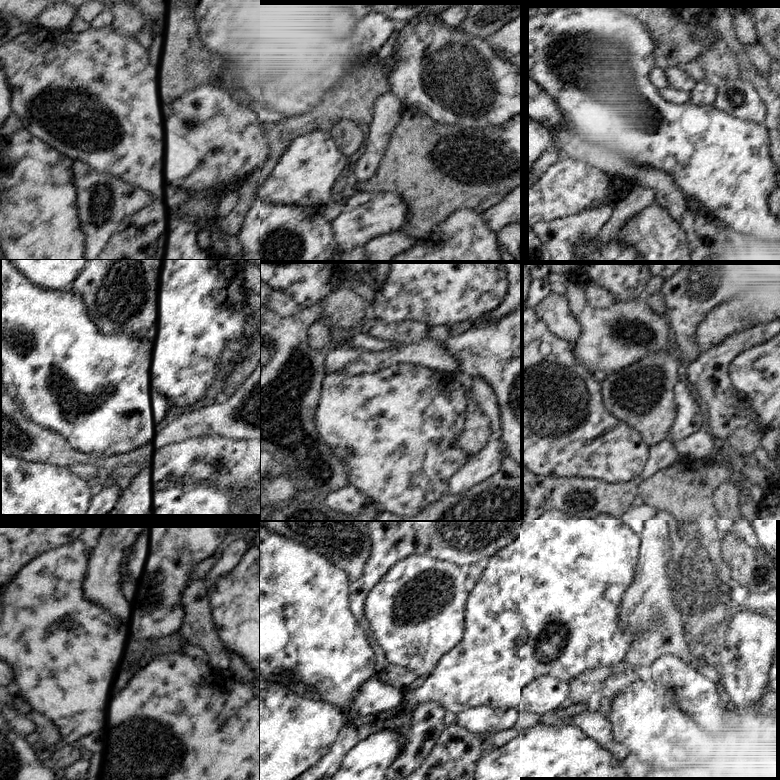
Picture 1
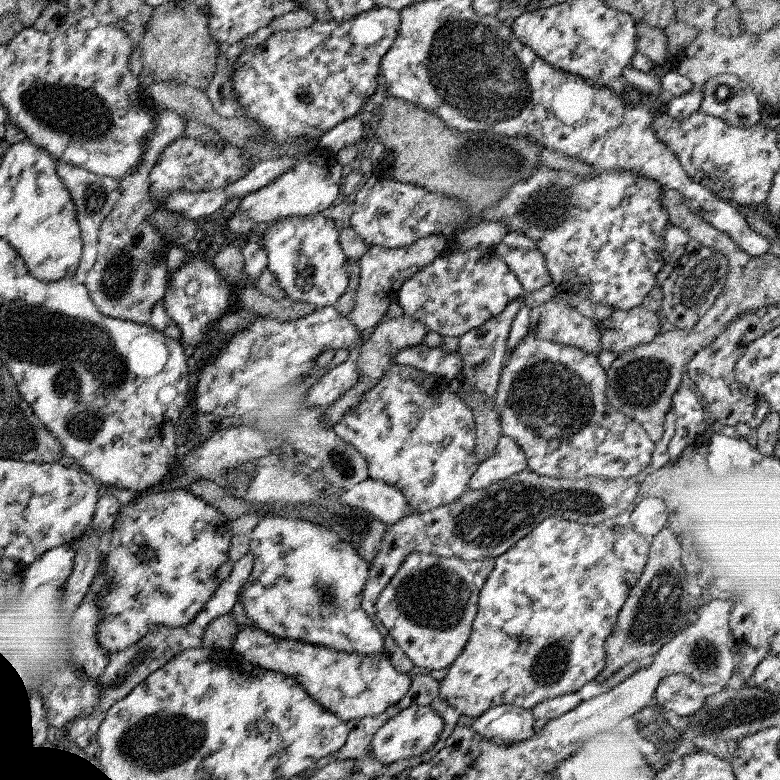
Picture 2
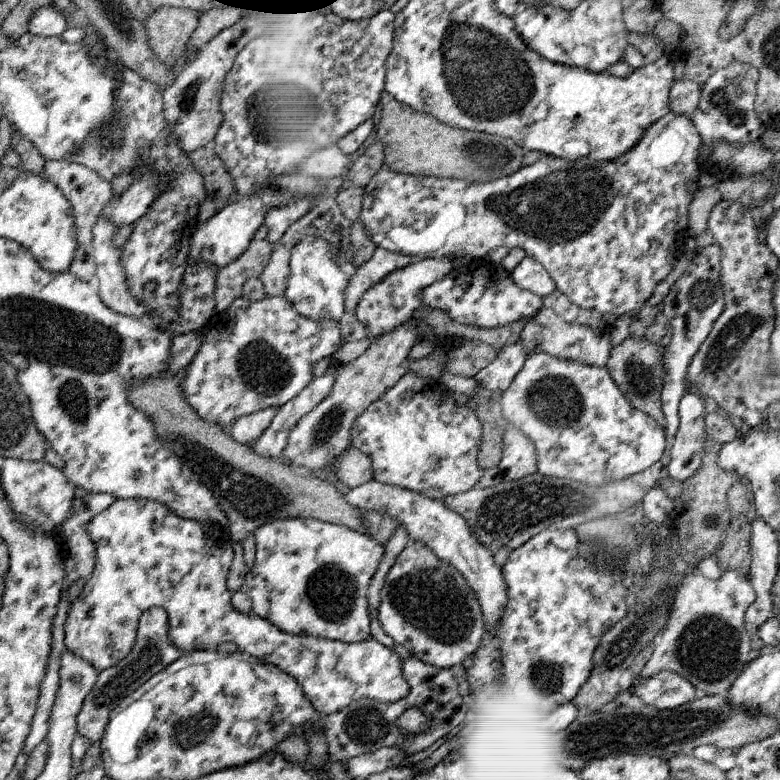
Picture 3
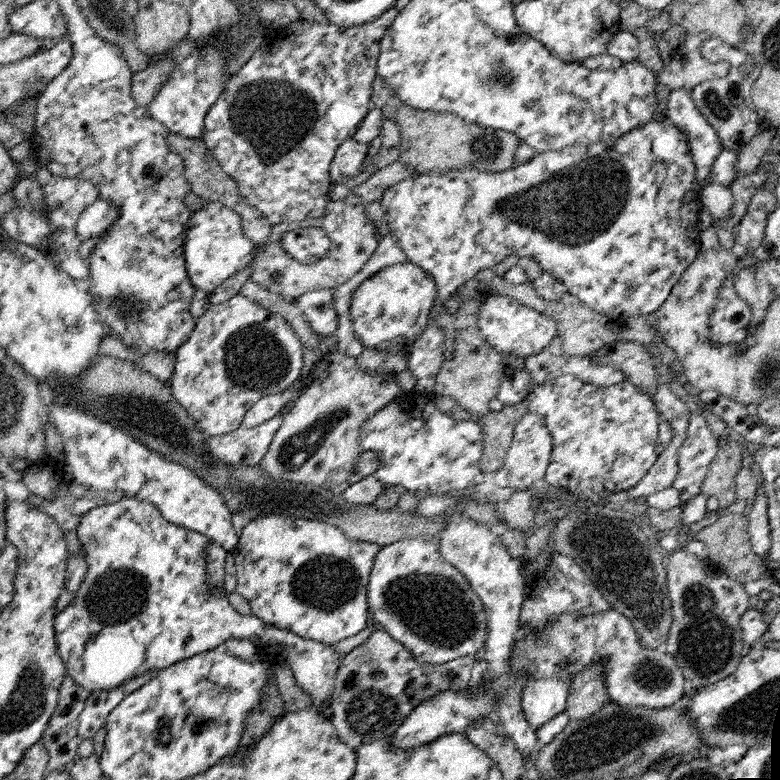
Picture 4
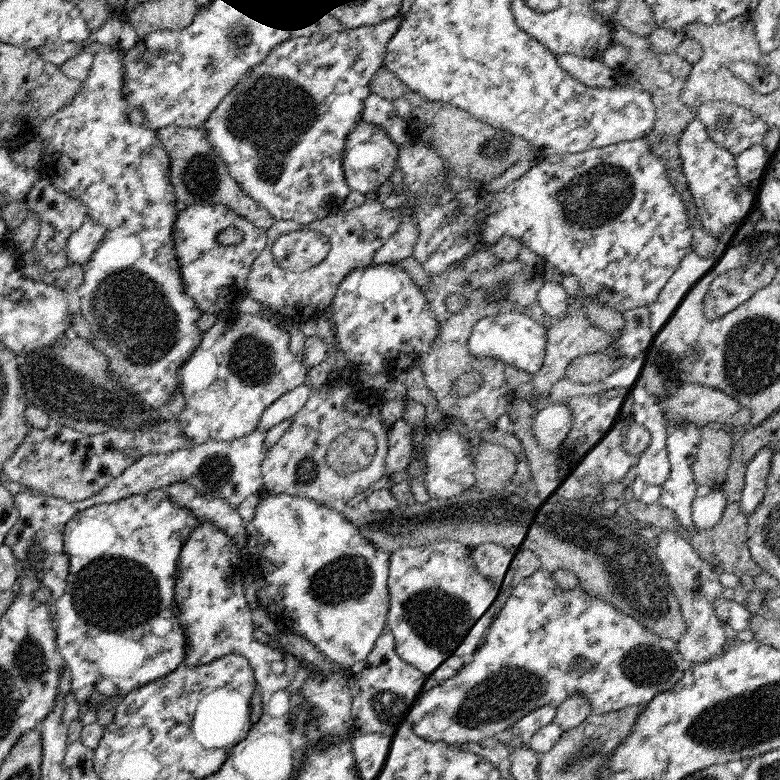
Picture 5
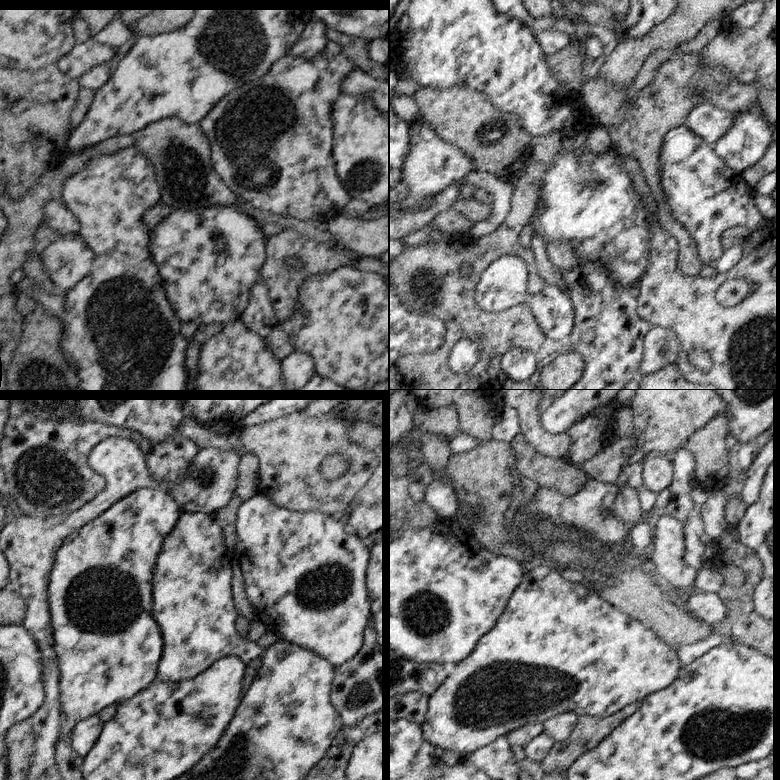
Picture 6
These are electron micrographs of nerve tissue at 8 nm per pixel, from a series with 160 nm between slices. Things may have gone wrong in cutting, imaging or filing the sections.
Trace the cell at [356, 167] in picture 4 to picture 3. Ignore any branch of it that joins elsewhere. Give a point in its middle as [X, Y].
[331, 162]

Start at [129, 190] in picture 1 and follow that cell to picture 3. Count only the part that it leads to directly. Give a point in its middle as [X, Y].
[88, 192]

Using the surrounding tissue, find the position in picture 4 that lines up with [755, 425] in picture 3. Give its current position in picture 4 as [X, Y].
[762, 428]

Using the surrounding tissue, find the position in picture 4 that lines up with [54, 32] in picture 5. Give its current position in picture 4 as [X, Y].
[52, 29]

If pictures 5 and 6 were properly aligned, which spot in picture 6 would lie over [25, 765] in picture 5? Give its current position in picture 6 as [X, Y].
[15, 773]

